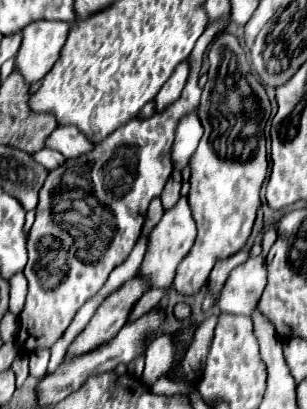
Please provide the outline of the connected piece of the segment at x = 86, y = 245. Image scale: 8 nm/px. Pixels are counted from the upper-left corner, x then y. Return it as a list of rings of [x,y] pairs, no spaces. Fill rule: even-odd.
[[[226,18],[214,20],[198,38],[194,50],[188,56],[190,74],[186,86],[182,90],[182,96],[178,98],[178,104],[174,104],[170,112],[162,112],[162,116],[152,116],[146,120],[132,118],[130,122],[116,128],[106,140],[96,144],[90,154],[68,160],[62,168],[48,174],[46,184],[40,192],[36,222],[28,234],[28,264],[24,268],[24,276],[28,278],[28,298],[20,314],[20,328],[16,336],[16,344],[20,350],[24,348],[26,352],[34,352],[38,348],[50,348],[66,332],[80,306],[104,286],[108,274],[116,266],[120,266],[132,252],[150,202],[162,194],[164,184],[172,174],[170,148],[174,142],[178,120],[186,112],[194,110],[200,102],[198,72],[202,66],[202,56],[214,36],[220,34],[228,24],[230,20]],[[76,170],[86,172],[86,178],[92,184],[92,196],[102,204],[106,212],[110,212],[108,222],[112,218],[112,224],[100,222],[98,230],[82,230],[82,218],[78,218],[80,224],[54,222],[56,218],[64,216],[62,208],[56,210],[56,206],[52,204],[54,194],[62,186],[62,176]]]

